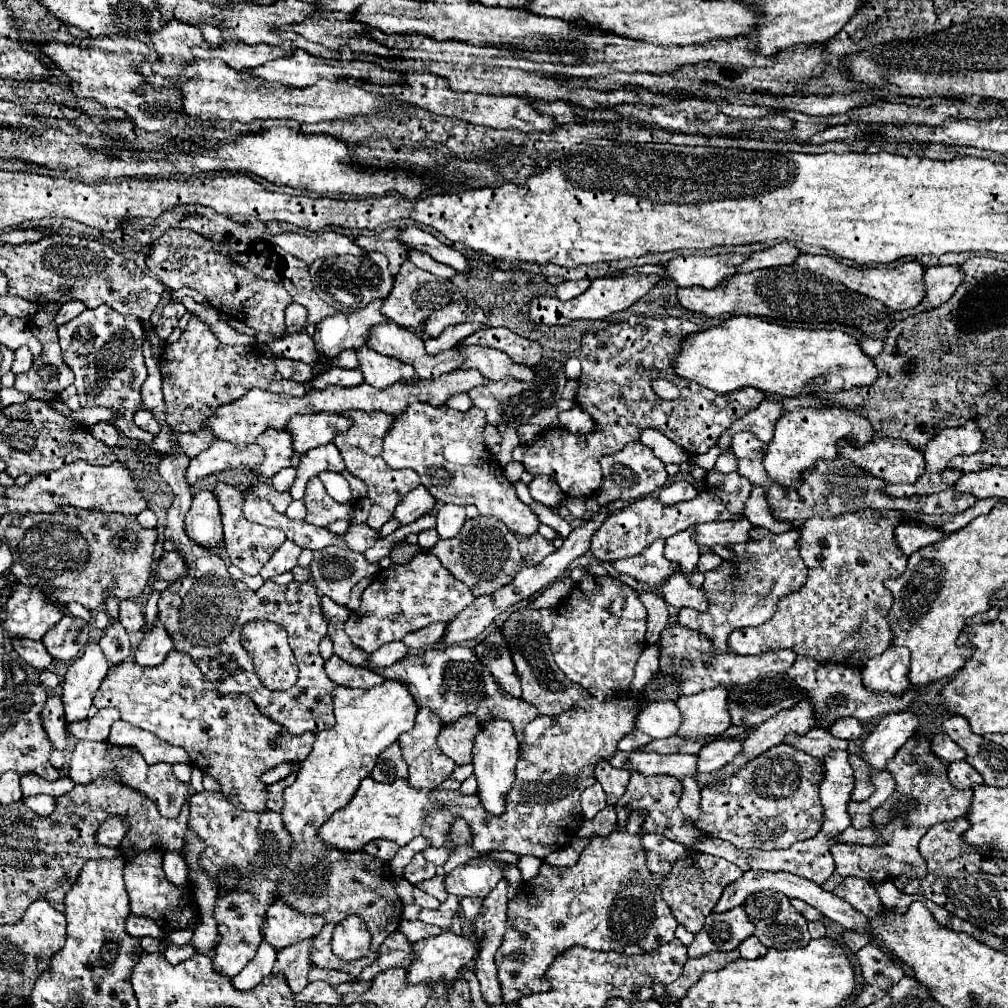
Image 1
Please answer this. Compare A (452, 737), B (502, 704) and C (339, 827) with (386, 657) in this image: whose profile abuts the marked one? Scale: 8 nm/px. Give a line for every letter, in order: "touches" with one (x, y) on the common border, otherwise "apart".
A: apart
B: touches (396, 662)
C: apart

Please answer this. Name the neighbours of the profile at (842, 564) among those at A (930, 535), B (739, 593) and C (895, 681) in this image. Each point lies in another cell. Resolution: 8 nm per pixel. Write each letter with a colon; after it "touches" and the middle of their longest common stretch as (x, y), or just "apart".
A: touches (897, 543)
B: touches (782, 597)
C: touches (876, 655)

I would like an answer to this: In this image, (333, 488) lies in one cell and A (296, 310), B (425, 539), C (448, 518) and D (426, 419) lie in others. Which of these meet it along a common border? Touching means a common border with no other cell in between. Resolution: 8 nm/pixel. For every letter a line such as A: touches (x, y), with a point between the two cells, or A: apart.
A: apart
B: apart
C: apart
D: apart

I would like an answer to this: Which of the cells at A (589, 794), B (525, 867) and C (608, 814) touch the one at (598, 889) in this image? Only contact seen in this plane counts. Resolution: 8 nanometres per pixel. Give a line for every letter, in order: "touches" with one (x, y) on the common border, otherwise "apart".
A: apart
B: touches (535, 876)
C: touches (605, 836)

